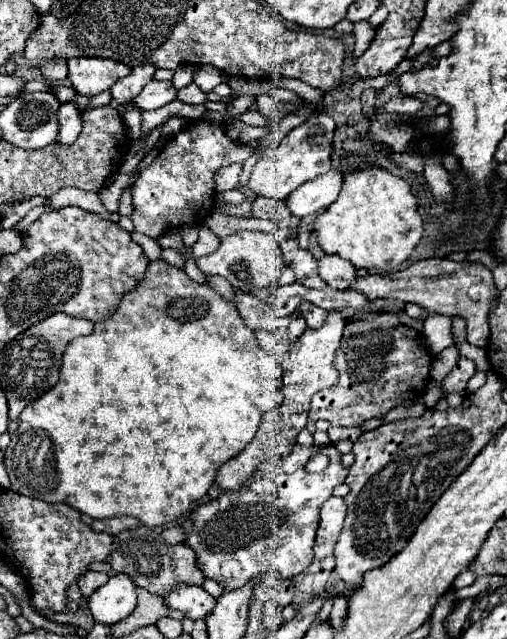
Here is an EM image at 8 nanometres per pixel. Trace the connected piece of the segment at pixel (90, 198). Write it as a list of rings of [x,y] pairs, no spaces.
[[[62,189],[58,191],[54,197],[48,199],[48,205],[52,207],[64,207],[64,205],[78,205],[78,207],[84,207],[84,209],[90,209],[94,213],[100,213],[100,217],[104,219],[110,219],[104,205],[100,203],[98,199],[98,193],[96,191],[80,191],[80,189]]]

